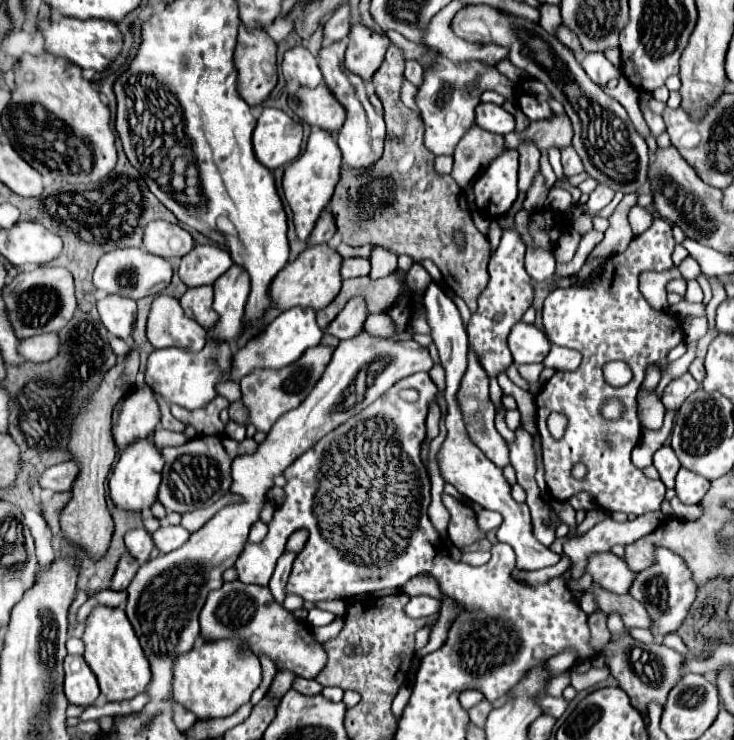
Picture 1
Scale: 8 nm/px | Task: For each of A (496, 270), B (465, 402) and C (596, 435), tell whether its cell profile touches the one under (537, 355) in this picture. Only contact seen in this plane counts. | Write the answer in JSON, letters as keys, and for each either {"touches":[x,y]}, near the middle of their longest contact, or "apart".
{"A":{"touches":[507,342]},"B":"apart","C":{"touches":[548,337]}}

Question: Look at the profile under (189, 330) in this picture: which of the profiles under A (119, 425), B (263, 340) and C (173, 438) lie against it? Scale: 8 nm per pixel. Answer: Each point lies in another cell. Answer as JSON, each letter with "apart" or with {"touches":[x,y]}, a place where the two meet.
{"A":"apart","B":"apart","C":"apart"}

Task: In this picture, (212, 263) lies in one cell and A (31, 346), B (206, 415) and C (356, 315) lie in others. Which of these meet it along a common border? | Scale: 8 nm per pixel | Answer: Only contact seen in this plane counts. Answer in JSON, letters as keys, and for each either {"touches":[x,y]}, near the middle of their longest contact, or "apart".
{"A":"apart","B":"apart","C":"apart"}

